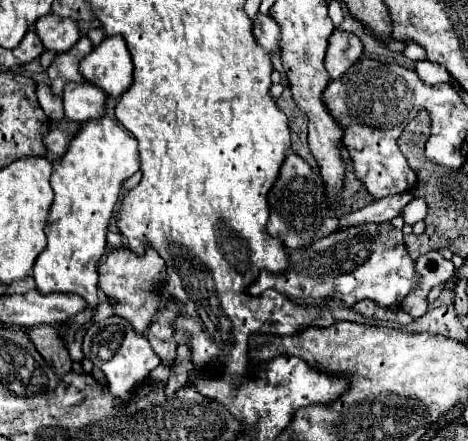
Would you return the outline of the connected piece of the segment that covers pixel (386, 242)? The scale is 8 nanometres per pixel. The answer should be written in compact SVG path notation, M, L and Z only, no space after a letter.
M371 223L371 225L359 225L335 231L327 237L321 237L319 241L305 245L303 249L295 249L289 253L289 267L283 273L269 273L263 271L253 285L247 287L247 293L257 297L267 289L275 289L283 293L289 299L341 299L347 305L355 305L361 299L371 299L379 307L399 305L415 287L419 275L415 273L413 259L409 257L405 245L403 245L403 233L401 229L395 229L391 223Z

